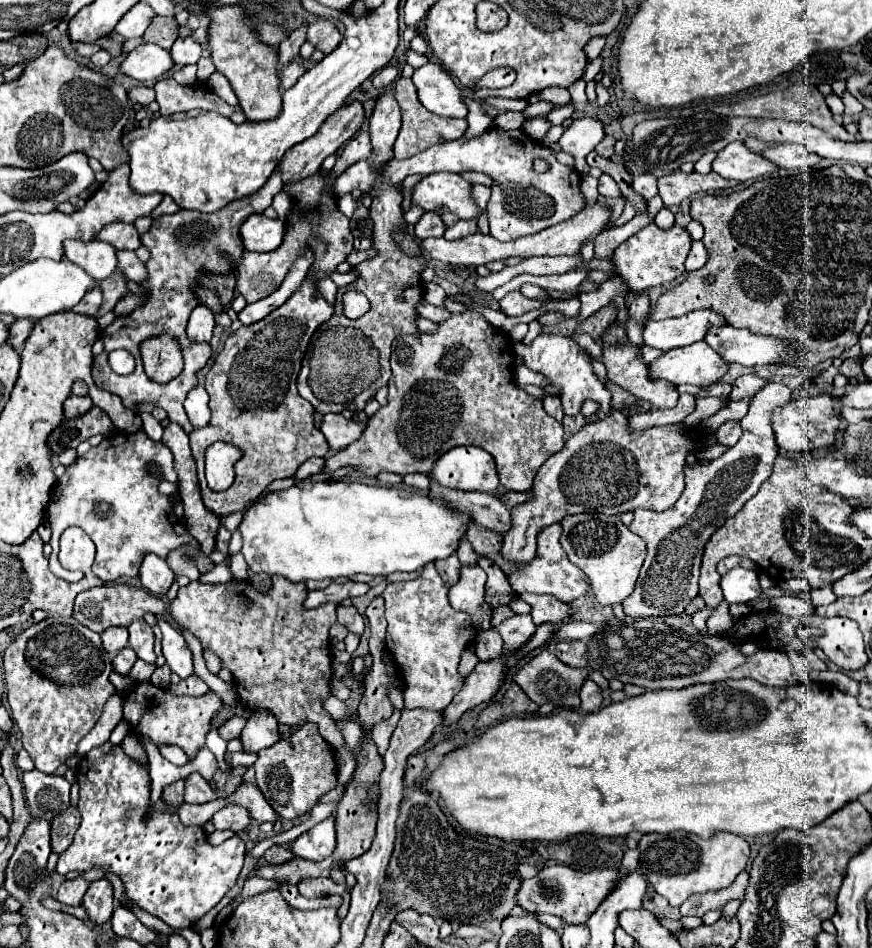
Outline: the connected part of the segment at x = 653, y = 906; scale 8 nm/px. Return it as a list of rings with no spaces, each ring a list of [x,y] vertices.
[[[651,887],[647,889],[643,907],[645,907],[647,911],[651,911],[655,917],[669,917],[669,919],[675,919],[675,921],[681,917],[679,909],[677,909],[677,907],[671,907],[671,905],[667,903],[667,899],[659,897],[659,893],[655,893]]]

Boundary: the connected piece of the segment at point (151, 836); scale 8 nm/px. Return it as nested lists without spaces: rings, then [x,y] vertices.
[[[105,743],[103,749],[97,747],[89,755],[81,757],[75,769],[75,779],[79,783],[81,825],[69,849],[61,853],[57,861],[57,873],[67,875],[71,871],[89,871],[95,867],[113,871],[123,879],[127,897],[131,901],[135,901],[141,909],[159,917],[171,929],[177,931],[191,927],[191,921],[197,921],[207,911],[211,911],[221,901],[221,897],[235,885],[235,879],[243,867],[243,857],[245,857],[243,839],[239,835],[233,835],[229,841],[211,847],[207,843],[207,835],[203,827],[183,825],[176,812],[150,811],[149,775],[129,755],[125,755],[119,745]]]

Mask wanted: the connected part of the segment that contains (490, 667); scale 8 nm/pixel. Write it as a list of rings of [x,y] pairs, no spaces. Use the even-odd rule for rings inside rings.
[[[503,655],[491,661],[479,661],[477,667],[471,671],[471,675],[465,677],[463,689],[453,697],[451,705],[443,711],[445,725],[457,723],[467,709],[489,701],[499,691],[505,669],[507,663],[503,661]]]

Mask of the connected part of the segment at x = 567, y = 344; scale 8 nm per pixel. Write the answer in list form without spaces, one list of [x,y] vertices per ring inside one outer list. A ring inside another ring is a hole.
[[[539,335],[531,345],[523,345],[523,343],[517,343],[515,345],[515,351],[523,357],[523,363],[535,371],[535,373],[541,373],[543,377],[549,379],[549,385],[557,387],[561,393],[561,403],[563,403],[563,411],[567,415],[579,415],[581,413],[581,407],[585,401],[593,399],[601,405],[601,415],[607,413],[611,409],[609,401],[611,401],[611,393],[605,389],[605,385],[595,377],[593,373],[593,367],[591,367],[591,357],[585,349],[581,349],[571,337],[565,337],[565,335]]]

